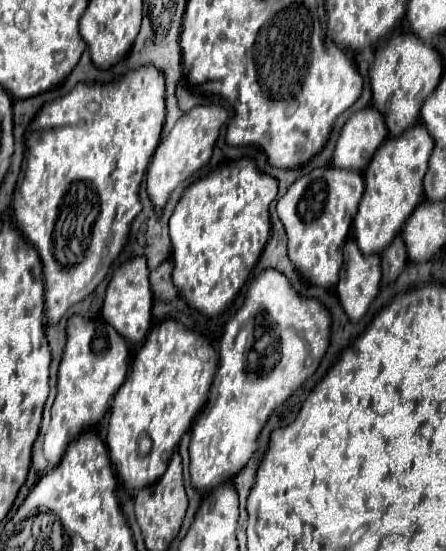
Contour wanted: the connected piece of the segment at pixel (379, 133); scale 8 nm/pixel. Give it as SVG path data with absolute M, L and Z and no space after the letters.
M374 107L354 113L340 131L334 151L334 167L366 171L386 135L388 129L382 121L382 113L378 113Z

